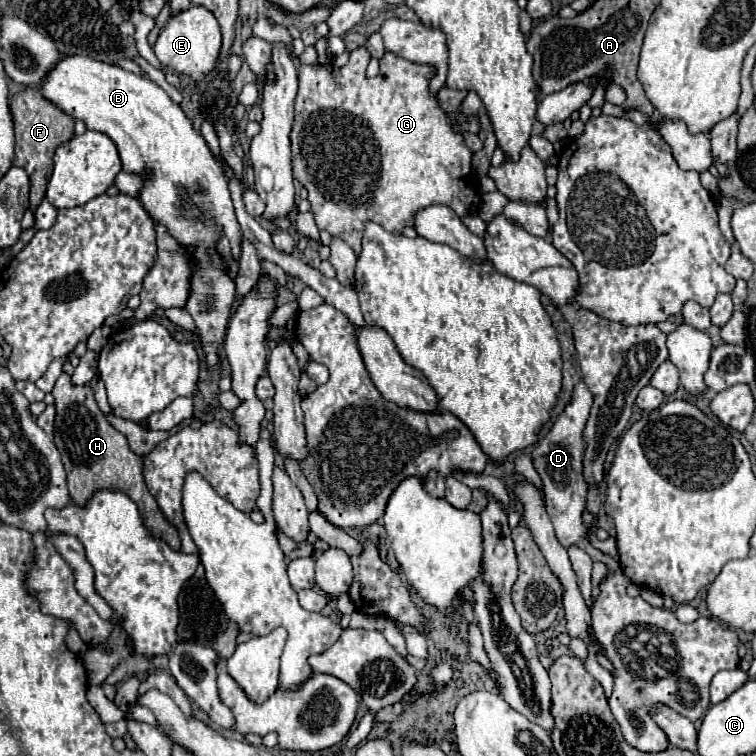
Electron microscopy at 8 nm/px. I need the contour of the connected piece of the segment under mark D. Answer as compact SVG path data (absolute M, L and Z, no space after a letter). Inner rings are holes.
M578 382L572 390L572 400L566 404L564 412L556 418L556 422L552 424L552 428L544 434L544 438L540 438L536 442L536 448L532 450L532 464L536 468L536 472L542 478L542 486L544 486L544 502L546 502L546 512L554 524L556 530L556 538L564 548L570 546L578 546L582 548L593 562L603 562L609 565L608 574L619 569L619 563L602 554L594 548L588 540L586 540L586 524L582 520L584 508L586 508L586 492L588 492L588 484L584 482L582 476L582 468L584 468L584 452L586 452L586 438L584 438L584 428L590 416L590 408L592 408L594 396L588 390L588 386L584 382Z

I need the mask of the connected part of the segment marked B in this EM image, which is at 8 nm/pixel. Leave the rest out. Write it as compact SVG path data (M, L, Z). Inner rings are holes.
M66 56L54 72L46 78L46 84L42 84L42 94L54 102L58 108L62 108L66 114L70 114L74 120L84 120L88 130L96 130L106 134L118 148L122 170L124 172L142 172L144 168L152 168L154 176L146 180L144 190L140 192L140 202L150 214L152 220L162 222L168 232L182 244L194 250L194 274L192 274L192 288L190 288L190 300L186 302L186 310L196 322L196 328L200 332L200 340L204 344L204 354L208 360L208 366L214 368L218 364L218 346L224 342L224 334L228 328L228 316L230 316L230 304L234 300L234 282L226 276L224 260L214 252L214 242L220 234L226 234L234 258L240 256L240 238L242 232L238 228L238 220L234 216L234 206L228 192L228 180L218 166L214 154L206 146L200 132L192 128L192 122L186 118L184 110L170 100L170 96L150 78L136 76L132 72L126 72L118 66L90 60L88 56ZM196 188L202 188L204 192L198 194Z

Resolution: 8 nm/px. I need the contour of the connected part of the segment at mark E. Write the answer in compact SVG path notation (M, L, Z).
M190 6L188 10L180 12L178 16L170 16L166 26L162 28L154 52L162 66L172 68L176 74L186 74L194 82L202 82L204 76L216 70L218 56L220 56L220 26L210 10L204 6Z

